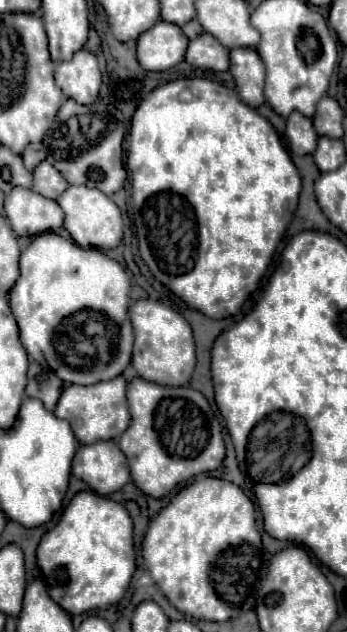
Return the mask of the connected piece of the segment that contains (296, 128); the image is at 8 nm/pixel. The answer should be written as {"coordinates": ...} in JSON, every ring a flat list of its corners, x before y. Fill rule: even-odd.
{"coordinates":[[293,111,287,117,285,137,287,137,289,147,291,147,291,151,295,155,309,155,309,153,313,153,315,147,317,147,317,139,319,139,319,135,313,129,311,119,301,115,299,111]]}

